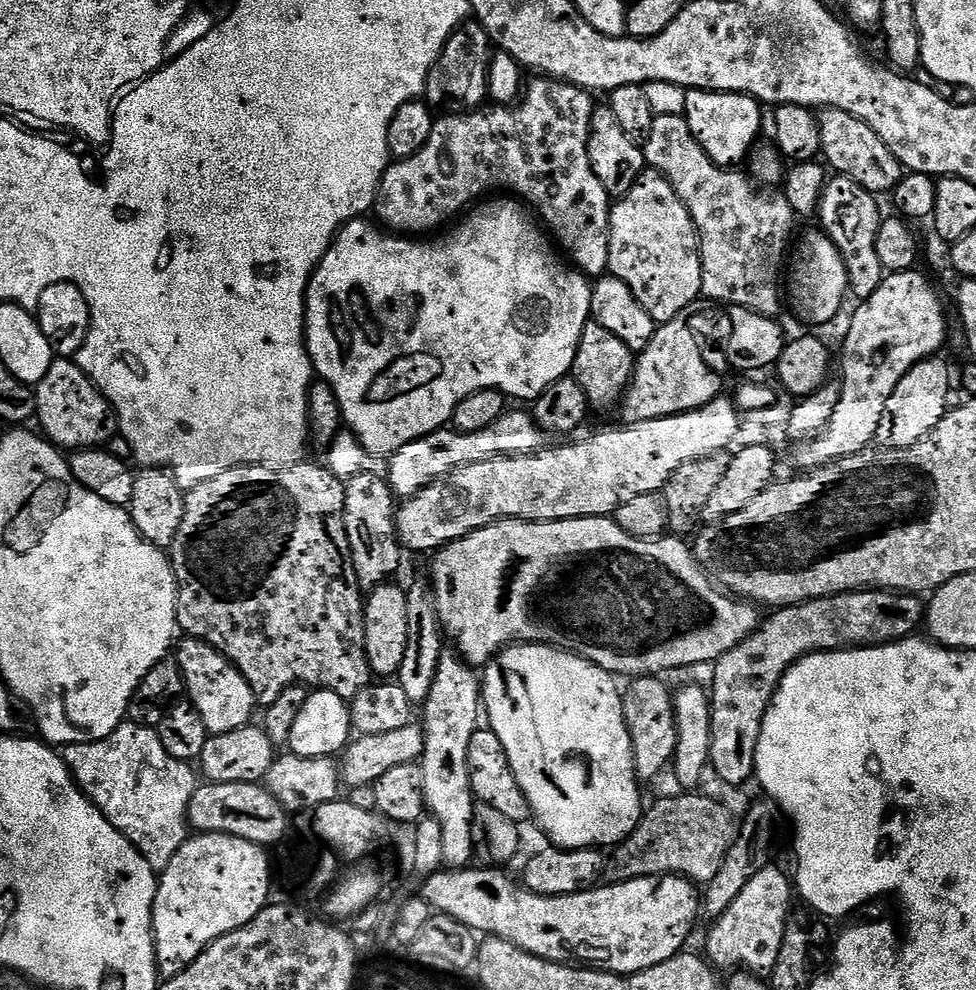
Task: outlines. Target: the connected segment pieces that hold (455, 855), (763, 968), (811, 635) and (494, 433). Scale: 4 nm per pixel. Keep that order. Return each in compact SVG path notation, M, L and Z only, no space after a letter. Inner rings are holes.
M451 654L441 655L438 662L438 670L434 678L434 686L430 686L430 694L422 705L424 711L424 720L422 719L422 727L424 730L424 754L420 757L418 763L422 770L422 786L424 787L424 803L427 811L438 822L438 826L442 826L442 862L444 868L448 870L463 870L473 863L472 860L472 828L474 832L474 821L476 819L476 805L478 803L475 796L472 795L472 783L470 782L470 770L468 769L468 751L470 750L470 738L474 738L474 734L478 731L482 724L482 680L478 675L477 669L473 665L464 663L459 655Z
M769 866L758 870L750 882L746 882L742 894L730 902L726 914L711 925L708 932L707 959L713 968L723 970L747 970L753 974L768 974L778 962L782 950L782 938L786 934L788 917L793 911L794 884L780 868Z
M861 590L859 592L843 592L837 596L823 596L817 600L807 600L805 604L790 604L787 608L778 608L771 613L772 617L765 619L763 623L757 627L751 636L747 636L745 640L738 646L734 646L734 650L730 650L719 660L715 661L712 672L712 688L710 687L710 703L712 705L712 741L710 742L710 750L708 751L708 759L710 761L711 771L716 771L716 776L724 784L744 784L749 779L753 779L756 770L756 751L758 750L758 742L760 741L760 727L764 721L764 715L768 712L768 708L772 704L774 694L778 690L778 686L782 682L782 678L792 665L804 656L809 656L815 652L838 652L846 648L862 648L865 646L875 646L877 644L893 644L896 640L907 640L913 635L912 632L916 627L923 625L926 620L926 604L919 595L911 592L893 592L891 590Z
M508 410L490 426L486 426L486 430L441 430L402 446L387 461L386 479L397 497L407 498L467 464L489 460L495 456L530 456L539 453L545 447L544 440L545 433L540 431L540 427L527 411Z

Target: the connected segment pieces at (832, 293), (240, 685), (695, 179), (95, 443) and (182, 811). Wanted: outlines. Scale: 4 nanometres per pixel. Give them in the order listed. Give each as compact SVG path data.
M817 232L810 241L804 241L794 256L796 274L792 286L793 312L799 318L814 326L824 326L830 323L840 312L842 304L848 296L848 279L846 278L845 263L838 254L837 247L830 242L828 236Z
M184 638L175 645L174 658L184 675L184 691L187 699L202 714L206 730L213 736L230 734L230 730L249 727L253 723L252 711L258 701L246 678L218 650L206 642Z
M657 116L654 126L650 126L650 138L642 147L645 165L668 179L694 222L700 240L703 299L720 306L745 308L759 316L775 317L780 308L780 267L784 264L784 251L792 240L792 227L798 223L790 202L786 202L783 194L767 196L764 193L767 191L757 187L745 173L744 177L740 170L717 166L702 146L698 146L683 116Z
M53 359L46 378L35 385L36 414L39 431L61 450L96 450L107 445L114 434L112 405L92 385L92 379L71 359Z
M131 722L121 724L101 740L69 744L62 755L76 785L148 859L152 871L162 874L168 869L174 854L178 854L190 835L188 807L198 787L193 765L170 758L156 729L143 728Z

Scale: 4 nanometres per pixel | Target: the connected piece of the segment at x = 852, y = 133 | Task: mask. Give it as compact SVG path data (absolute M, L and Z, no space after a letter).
M822 108L818 112L818 123L820 150L827 167L835 175L850 178L873 194L891 193L900 181L902 169L894 154L890 154L886 142L882 142L882 138L878 138L878 134L874 134L866 122L854 118L854 114L846 114L844 110Z

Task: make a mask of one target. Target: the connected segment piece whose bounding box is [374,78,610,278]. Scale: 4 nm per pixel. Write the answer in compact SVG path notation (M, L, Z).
M532 79L527 81L522 99L515 106L481 106L474 112L441 115L432 125L426 146L422 146L416 156L407 156L404 160L389 163L380 180L380 188L376 191L374 212L375 215L380 215L379 223L389 224L384 226L396 234L428 234L431 233L428 232L431 228L444 223L447 225L451 216L459 217L469 206L487 197L491 188L505 188L508 191L505 193L523 201L542 224L544 219L543 227L550 233L551 239L559 245L562 252L564 247L563 255L579 271L589 278L605 275L608 272L610 254L610 197L590 166L588 135L594 107L593 93L564 80Z

